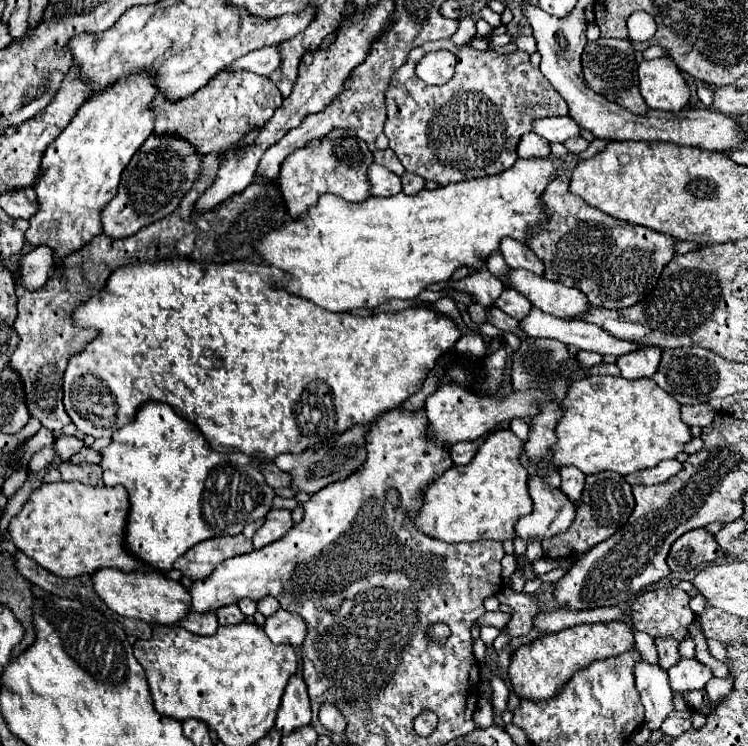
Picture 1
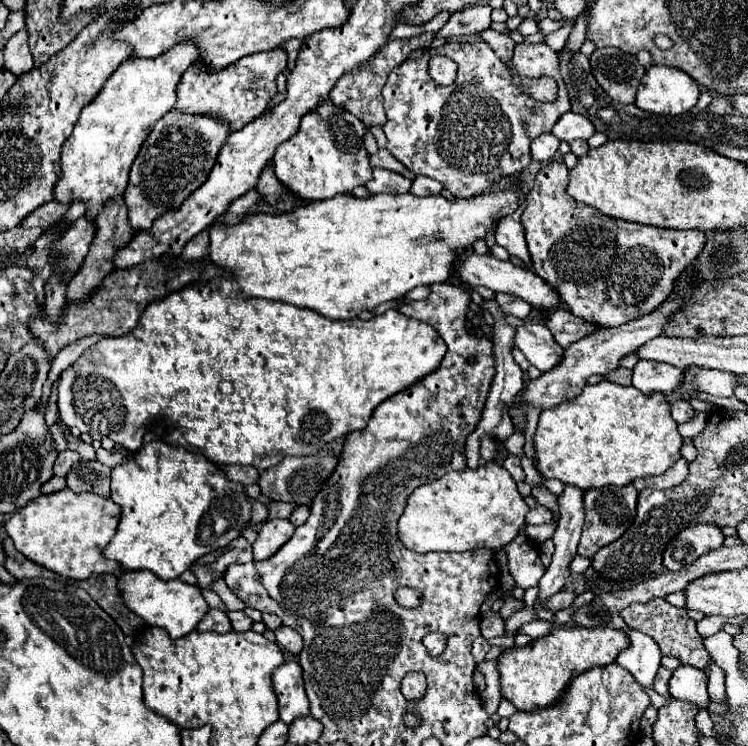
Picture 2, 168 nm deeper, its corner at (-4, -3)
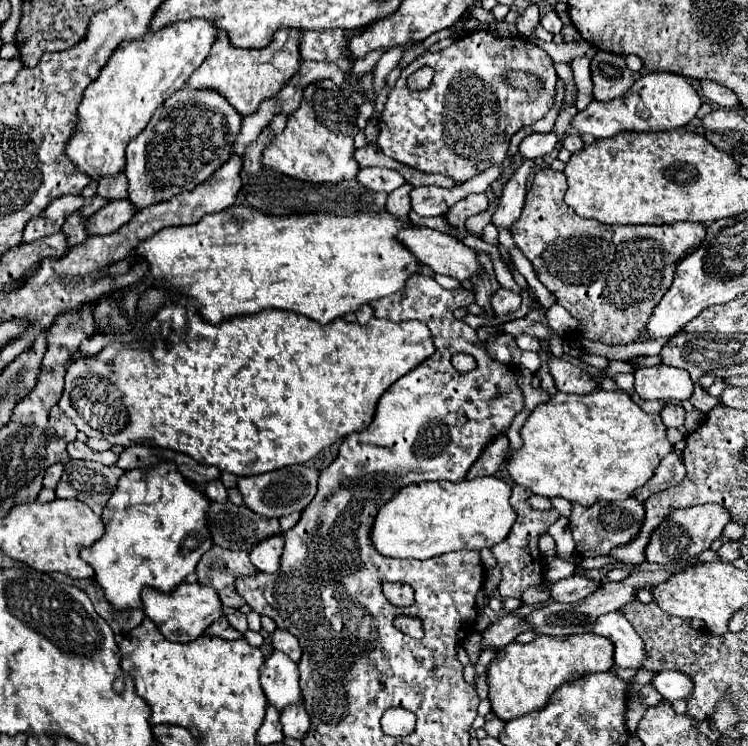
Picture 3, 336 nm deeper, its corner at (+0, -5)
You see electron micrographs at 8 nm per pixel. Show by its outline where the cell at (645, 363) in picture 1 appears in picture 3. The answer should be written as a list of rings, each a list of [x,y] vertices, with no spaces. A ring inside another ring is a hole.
[[[669,365],[643,367],[635,371],[635,393],[645,401],[649,399],[685,401],[693,393],[693,381],[687,371]]]

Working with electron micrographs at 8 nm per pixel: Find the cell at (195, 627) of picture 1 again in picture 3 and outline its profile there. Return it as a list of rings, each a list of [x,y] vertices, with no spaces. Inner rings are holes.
[[[221,617],[221,619],[217,619],[215,623],[211,623],[209,627],[207,627],[207,631],[205,631],[207,635],[213,635],[213,637],[221,637],[221,639],[239,639],[239,637],[243,637],[239,631],[235,631],[229,623],[227,623],[227,619],[225,617]]]

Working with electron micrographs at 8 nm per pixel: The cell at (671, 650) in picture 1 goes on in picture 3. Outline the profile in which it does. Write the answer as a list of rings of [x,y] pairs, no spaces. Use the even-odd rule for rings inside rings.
[[[647,683],[647,685],[643,685],[643,689],[639,691],[639,695],[641,695],[641,699],[643,699],[643,703],[645,705],[649,705],[649,707],[653,707],[653,705],[657,705],[663,697],[659,695],[659,691],[655,691],[655,687],[651,687],[651,683]]]

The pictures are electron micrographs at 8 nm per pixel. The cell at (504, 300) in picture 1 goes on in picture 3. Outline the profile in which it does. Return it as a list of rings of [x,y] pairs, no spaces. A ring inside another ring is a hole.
[[[499,287],[491,299],[491,307],[497,315],[509,315],[521,307],[521,295]]]

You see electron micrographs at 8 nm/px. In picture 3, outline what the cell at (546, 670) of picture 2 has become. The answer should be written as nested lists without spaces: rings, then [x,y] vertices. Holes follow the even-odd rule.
[[[583,633],[583,635],[569,635],[569,637],[549,637],[549,635],[537,635],[531,643],[509,643],[507,647],[497,651],[499,657],[495,657],[487,667],[487,683],[489,683],[489,699],[493,713],[501,721],[511,721],[515,717],[523,717],[531,711],[539,711],[549,703],[549,697],[555,689],[559,689],[563,683],[575,681],[587,673],[601,673],[609,671],[613,667],[613,647],[607,637],[595,635],[595,633]]]

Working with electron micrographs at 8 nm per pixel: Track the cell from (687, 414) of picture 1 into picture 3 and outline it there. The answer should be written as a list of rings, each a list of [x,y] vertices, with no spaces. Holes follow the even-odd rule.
[[[667,405],[667,407],[663,407],[663,411],[661,411],[661,421],[663,421],[667,427],[683,427],[685,409],[679,407],[679,405]]]

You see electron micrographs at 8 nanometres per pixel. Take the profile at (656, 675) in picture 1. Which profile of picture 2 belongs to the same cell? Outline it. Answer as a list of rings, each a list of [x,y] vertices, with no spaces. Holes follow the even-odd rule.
[[[631,629],[627,631],[627,637],[631,643],[617,655],[615,661],[625,667],[639,685],[651,687],[661,663],[661,651],[657,643],[641,631]]]

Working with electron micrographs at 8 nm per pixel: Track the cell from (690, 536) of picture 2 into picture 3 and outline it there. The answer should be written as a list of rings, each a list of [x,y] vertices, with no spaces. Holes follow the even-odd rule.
[[[713,503],[711,505],[697,505],[697,507],[689,507],[689,509],[677,509],[651,535],[651,541],[645,551],[647,561],[661,563],[661,565],[689,561],[689,559],[701,555],[703,551],[707,551],[711,547],[711,543],[721,537],[721,531],[729,521],[731,521],[731,517],[725,511],[725,507],[719,507]]]

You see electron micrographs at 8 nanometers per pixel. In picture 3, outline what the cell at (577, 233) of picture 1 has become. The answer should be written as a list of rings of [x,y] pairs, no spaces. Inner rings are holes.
[[[551,167],[539,169],[527,189],[523,213],[519,221],[511,227],[513,241],[531,261],[535,275],[555,295],[557,303],[563,305],[575,319],[583,323],[583,335],[587,339],[601,341],[607,345],[631,343],[639,339],[639,331],[647,323],[653,307],[671,287],[679,259],[695,251],[705,239],[705,225],[689,221],[679,221],[673,225],[603,225],[595,219],[579,217],[569,205],[565,205],[565,191],[567,179],[561,171],[555,171]],[[569,253],[575,253],[571,257],[579,257],[579,261],[569,261]],[[563,261],[567,263],[563,265]]]

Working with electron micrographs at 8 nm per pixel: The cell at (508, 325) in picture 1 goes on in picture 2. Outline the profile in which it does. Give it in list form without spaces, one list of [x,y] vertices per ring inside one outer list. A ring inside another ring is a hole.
[[[527,323],[517,329],[515,345],[539,371],[551,371],[563,359],[563,349],[551,337],[551,331],[545,325]]]

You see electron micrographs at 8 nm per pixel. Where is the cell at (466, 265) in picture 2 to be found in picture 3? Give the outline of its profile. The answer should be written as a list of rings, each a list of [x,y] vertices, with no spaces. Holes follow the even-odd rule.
[[[411,227],[411,229],[403,229],[399,231],[397,239],[427,267],[431,267],[435,273],[439,275],[447,275],[453,277],[457,281],[471,281],[475,275],[479,275],[483,271],[483,267],[479,267],[479,259],[477,255],[465,247],[461,241],[457,241],[453,235],[429,229],[429,227]]]

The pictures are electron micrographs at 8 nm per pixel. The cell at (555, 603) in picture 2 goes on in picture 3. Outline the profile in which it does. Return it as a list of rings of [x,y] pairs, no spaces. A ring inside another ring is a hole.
[[[571,575],[567,579],[561,579],[561,581],[553,583],[551,599],[559,601],[559,603],[575,603],[577,599],[583,599],[593,591],[597,591],[595,581],[591,581],[587,577],[581,577],[581,575]]]

